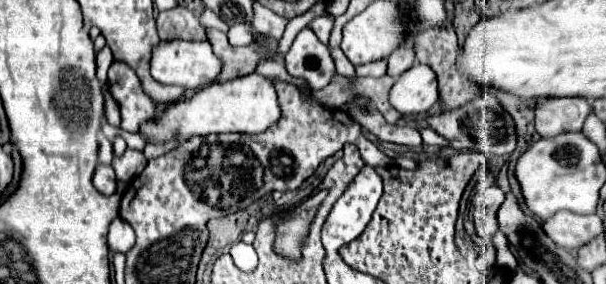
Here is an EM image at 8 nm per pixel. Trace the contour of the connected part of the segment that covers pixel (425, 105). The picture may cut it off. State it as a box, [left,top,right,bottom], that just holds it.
[391,65,437,117]

